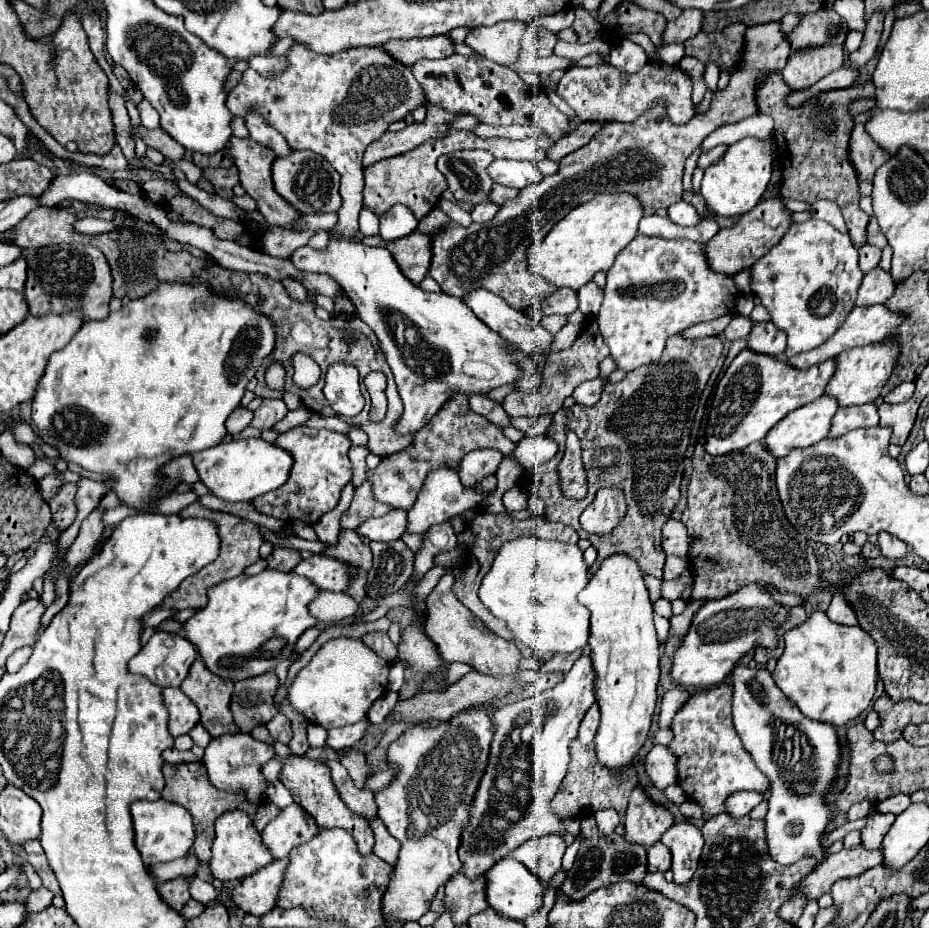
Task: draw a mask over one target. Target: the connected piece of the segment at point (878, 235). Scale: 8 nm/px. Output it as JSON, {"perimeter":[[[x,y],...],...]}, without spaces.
{"perimeter":[[[871,218],[869,226],[867,226],[867,242],[877,246],[877,248],[881,248],[881,250],[887,246],[887,240],[885,240],[885,236],[883,236],[883,232],[881,232],[881,228],[879,228],[875,218]]]}

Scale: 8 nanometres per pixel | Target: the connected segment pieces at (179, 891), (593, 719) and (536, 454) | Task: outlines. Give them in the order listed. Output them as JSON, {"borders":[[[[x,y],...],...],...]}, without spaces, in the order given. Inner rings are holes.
{"borders":[[[[175,878],[175,880],[169,880],[169,882],[165,882],[165,884],[159,884],[157,886],[157,892],[159,892],[159,896],[161,896],[161,900],[169,906],[169,908],[173,908],[173,910],[177,910],[177,912],[181,912],[181,908],[187,904],[187,900],[191,898],[189,896],[189,890],[185,888],[185,878]]],[[[593,704],[587,710],[587,714],[585,714],[585,718],[583,718],[581,726],[579,726],[579,736],[577,736],[579,742],[581,744],[591,744],[593,738],[595,738],[597,726],[599,726],[599,708],[597,708],[597,704]]],[[[531,436],[517,442],[513,450],[513,458],[523,466],[525,472],[531,472],[537,464],[545,464],[559,452],[557,442],[551,436]]]]}

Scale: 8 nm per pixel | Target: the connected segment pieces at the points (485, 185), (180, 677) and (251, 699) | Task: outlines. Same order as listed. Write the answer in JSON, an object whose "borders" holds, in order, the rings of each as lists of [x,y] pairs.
{"borders":[[[[457,150],[437,160],[437,168],[449,182],[449,190],[457,200],[465,202],[489,202],[487,192],[493,182],[485,176],[485,168],[493,162],[487,150]]],[[[155,632],[129,662],[129,672],[145,676],[161,688],[177,688],[185,680],[195,658],[197,650],[183,636]]],[[[275,672],[235,682],[231,712],[235,724],[243,732],[251,732],[255,726],[265,724],[279,712],[275,704],[277,688],[279,688],[279,678],[275,676]]]]}

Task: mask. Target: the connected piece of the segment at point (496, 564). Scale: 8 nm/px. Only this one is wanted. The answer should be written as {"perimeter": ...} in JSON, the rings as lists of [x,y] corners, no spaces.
{"perimeter":[[[521,536],[505,542],[479,586],[481,602],[503,620],[513,636],[535,652],[573,652],[587,646],[589,610],[577,600],[589,574],[583,550],[575,544]]]}

